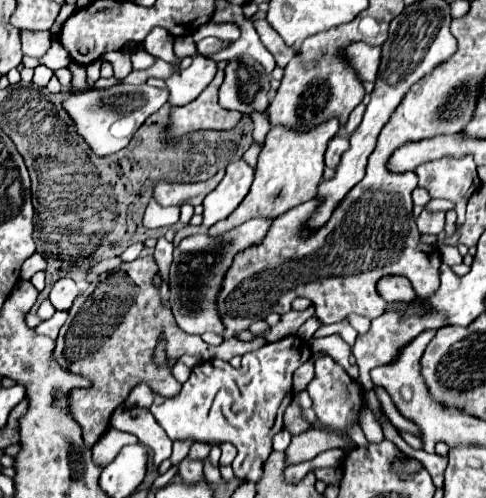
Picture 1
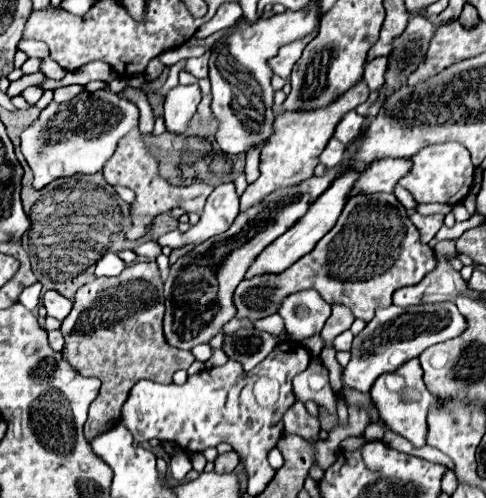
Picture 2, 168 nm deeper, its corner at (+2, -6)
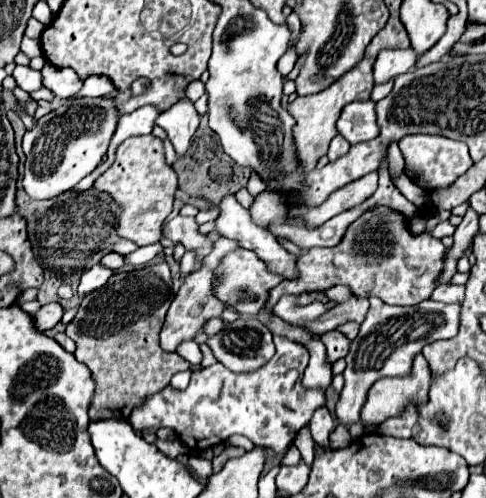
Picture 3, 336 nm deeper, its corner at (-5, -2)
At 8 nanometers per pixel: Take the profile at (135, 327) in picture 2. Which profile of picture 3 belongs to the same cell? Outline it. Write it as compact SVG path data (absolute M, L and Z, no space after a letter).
M157 263L143 267L139 271L125 271L125 273L115 273L103 287L97 291L89 293L83 297L79 311L75 319L67 325L67 335L75 341L77 351L75 357L85 363L91 371L91 377L95 381L95 395L89 405L89 417L91 421L99 419L129 419L131 411L147 399L147 395L159 393L163 387L169 385L171 377L179 371L187 371L191 365L181 359L177 353L165 353L159 347L159 331L165 319L165 313L171 305L173 293L171 293L171 275L169 275L169 265Z

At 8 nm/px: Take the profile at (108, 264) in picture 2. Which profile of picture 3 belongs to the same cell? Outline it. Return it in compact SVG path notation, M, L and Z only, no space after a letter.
M95 265L95 267L91 267L89 271L85 271L83 273L83 279L79 281L79 295L83 297L83 295L87 295L87 293L91 293L91 291L95 291L95 289L99 289L101 285L105 285L107 283L107 279L113 275L113 271L111 269L105 269L105 267L101 267L101 265Z

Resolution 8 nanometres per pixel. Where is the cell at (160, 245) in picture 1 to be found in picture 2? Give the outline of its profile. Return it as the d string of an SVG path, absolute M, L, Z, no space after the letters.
M148 241L148 243L140 245L140 247L136 247L134 251L136 251L138 255L148 257L148 259L156 259L156 257L162 253L162 247L160 247L156 241Z

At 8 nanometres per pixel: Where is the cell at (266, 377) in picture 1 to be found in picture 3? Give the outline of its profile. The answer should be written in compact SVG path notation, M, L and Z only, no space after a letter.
M275 335L273 343L275 343L277 351L275 351L273 359L269 363L265 363L261 369L251 371L251 373L233 373L227 367L223 367L221 363L215 363L211 367L193 371L189 387L185 391L175 391L171 387L165 387L163 391L147 397L147 401L143 405L133 409L133 413L129 417L131 425L135 429L169 427L169 429L173 429L177 433L177 437L189 449L199 449L199 451L209 449L209 447L213 447L217 443L223 443L231 435L245 435L257 447L273 449L275 453L283 455L285 449L289 447L289 443L299 433L299 429L309 425L311 415L315 413L315 409L325 405L325 391L323 389L307 389L301 383L303 371L305 371L305 367L309 363L309 353L307 353L307 349L303 345L293 343L293 341L289 341L287 337L281 337L281 335Z

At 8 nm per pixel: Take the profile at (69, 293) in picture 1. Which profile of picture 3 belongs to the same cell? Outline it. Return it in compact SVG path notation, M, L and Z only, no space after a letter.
M49 303L49 305L43 305L43 307L41 307L37 313L33 313L31 317L33 317L33 323L35 323L37 331L45 333L45 331L49 331L51 327L55 327L55 325L61 321L63 309L61 309L59 303Z

